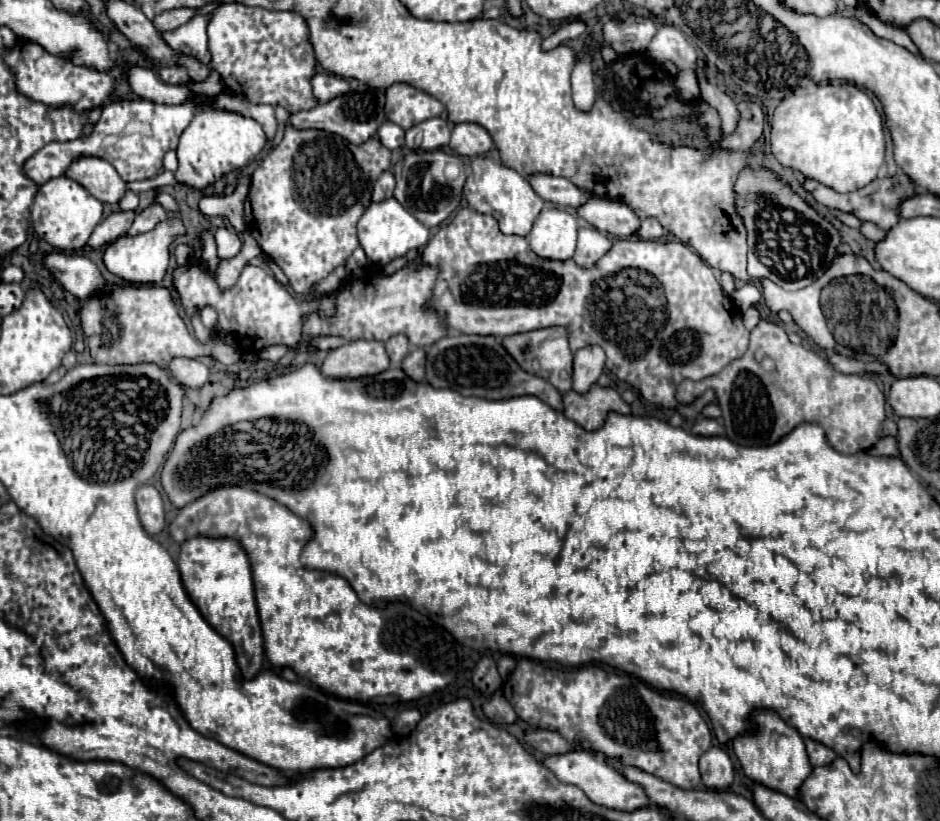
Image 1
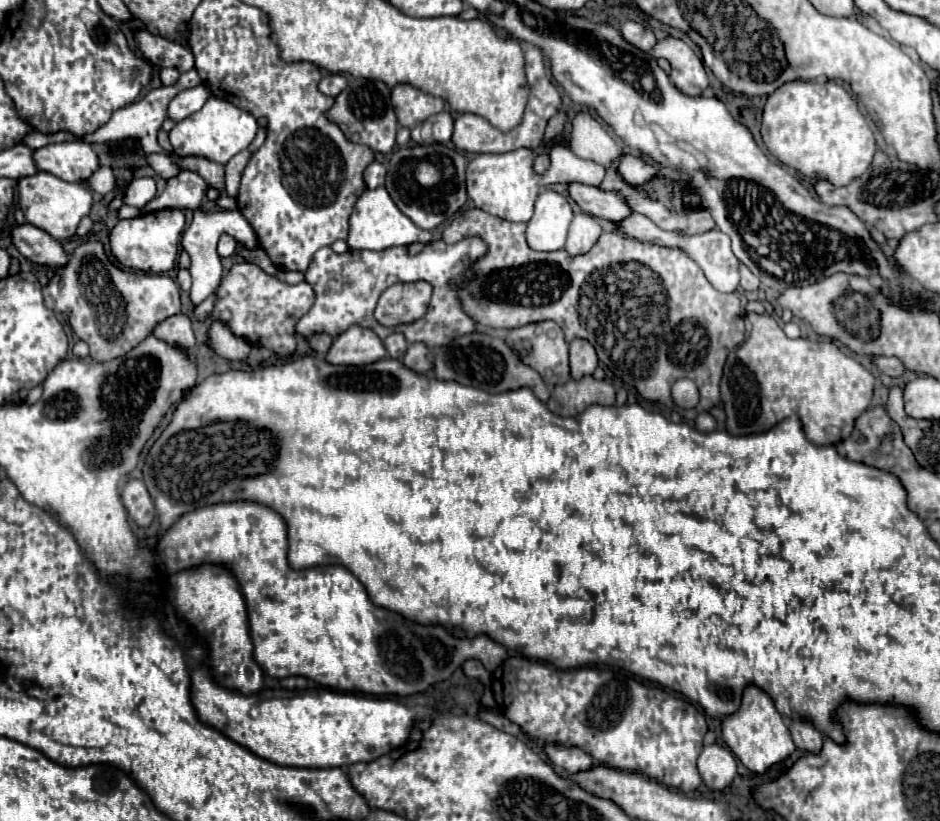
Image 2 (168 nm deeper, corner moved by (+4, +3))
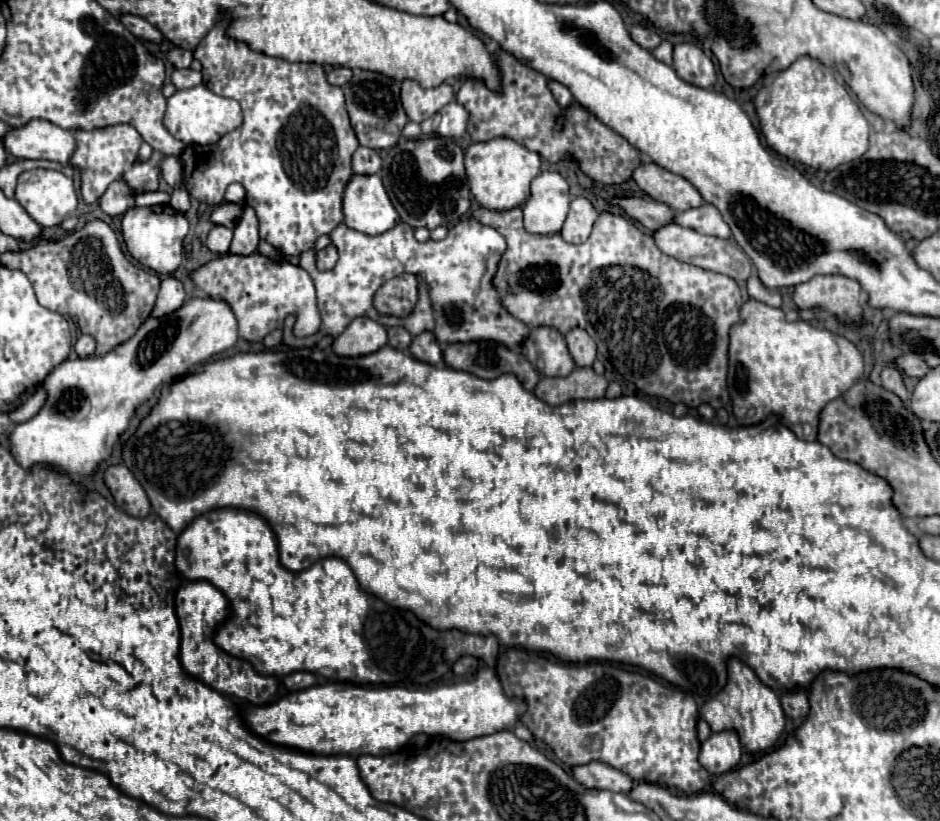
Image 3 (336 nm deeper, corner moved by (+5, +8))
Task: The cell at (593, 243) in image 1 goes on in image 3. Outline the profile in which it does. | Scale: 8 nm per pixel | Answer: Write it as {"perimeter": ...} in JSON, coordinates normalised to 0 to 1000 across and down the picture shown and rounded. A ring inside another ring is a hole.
{"perimeter":[[[621,239],[611,241],[606,246],[604,266],[596,280],[598,290],[606,297],[619,297],[628,287],[634,266],[636,266],[636,258],[626,241],[621,241]]]}

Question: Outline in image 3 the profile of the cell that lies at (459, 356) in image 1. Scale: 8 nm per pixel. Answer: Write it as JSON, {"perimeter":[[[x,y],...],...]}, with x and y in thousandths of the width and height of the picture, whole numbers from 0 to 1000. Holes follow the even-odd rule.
{"perimeter":[[[500,417],[500,419],[479,419],[474,421],[472,426],[472,441],[483,448],[483,451],[494,451],[494,453],[500,453],[509,460],[530,460],[532,456],[547,456],[553,468],[560,473],[560,475],[568,475],[568,470],[572,468],[574,458],[572,453],[566,448],[566,443],[562,443],[560,434],[555,434],[553,429],[547,429],[547,426],[540,426],[538,421],[534,419],[528,419],[528,417]]]}

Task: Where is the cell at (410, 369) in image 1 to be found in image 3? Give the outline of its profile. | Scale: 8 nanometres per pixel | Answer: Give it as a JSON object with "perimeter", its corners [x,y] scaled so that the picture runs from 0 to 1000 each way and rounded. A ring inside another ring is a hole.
{"perimeter":[[[460,404],[445,407],[436,419],[436,431],[443,434],[445,438],[451,438],[453,443],[468,443],[470,441],[470,426],[468,426],[468,419],[464,417]]]}

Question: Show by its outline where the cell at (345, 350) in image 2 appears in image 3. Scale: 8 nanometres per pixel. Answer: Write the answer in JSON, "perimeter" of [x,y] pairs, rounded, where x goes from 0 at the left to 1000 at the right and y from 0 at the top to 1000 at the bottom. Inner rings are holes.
{"perimeter":[[[379,387],[355,414],[353,426],[360,434],[387,434],[411,421],[411,400],[394,387]]]}

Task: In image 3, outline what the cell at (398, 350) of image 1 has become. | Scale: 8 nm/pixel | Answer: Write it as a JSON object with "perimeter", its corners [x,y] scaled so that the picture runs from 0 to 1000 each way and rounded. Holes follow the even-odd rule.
{"perimeter":[[[428,397],[413,400],[413,419],[417,424],[426,424],[430,429],[430,426],[434,426],[436,417],[438,417],[438,407],[432,400],[428,400]]]}

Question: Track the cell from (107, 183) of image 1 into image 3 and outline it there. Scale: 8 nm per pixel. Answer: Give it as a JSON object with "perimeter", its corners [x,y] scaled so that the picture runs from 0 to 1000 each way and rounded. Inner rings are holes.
{"perimeter":[[[32,146],[23,153],[11,156],[2,166],[6,185],[15,192],[55,195],[70,200],[81,183],[77,158],[66,158],[51,146]]]}

